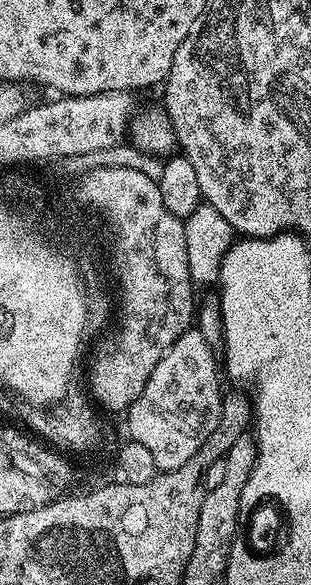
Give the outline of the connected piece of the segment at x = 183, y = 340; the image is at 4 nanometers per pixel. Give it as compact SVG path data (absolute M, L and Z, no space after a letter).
M192 326L180 334L172 350L152 370L152 378L148 378L148 386L144 386L140 398L124 413L129 439L142 443L150 451L160 472L184 466L204 446L204 438L216 430L216 422L220 422L224 388L218 385L220 360L214 357L214 352L198 327Z

